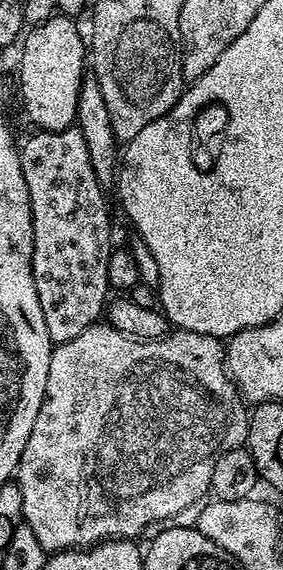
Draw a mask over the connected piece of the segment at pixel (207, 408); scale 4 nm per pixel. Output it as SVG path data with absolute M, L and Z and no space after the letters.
M109 322L93 324L88 326L88 330L84 330L84 334L72 338L72 342L64 342L51 351L50 361L48 362L48 386L44 394L44 402L40 406L40 414L36 414L36 422L32 426L32 434L24 446L24 454L20 454L20 462L16 473L16 483L20 490L20 502L22 503L22 519L32 530L32 534L36 534L36 542L40 542L43 552L47 554L64 552L68 548L88 548L91 544L101 544L103 540L134 540L141 534L142 528L148 527L149 524L159 523L158 525L161 525L163 522L168 522L172 518L172 514L180 514L180 510L184 510L184 506L192 506L192 502L202 500L209 493L212 470L216 466L216 462L228 450L243 447L249 429L248 408L242 397L239 396L237 388L234 387L234 381L231 380L230 374L226 370L226 349L219 337L174 330L158 340L134 340L131 336L125 336L123 332L116 330Z

